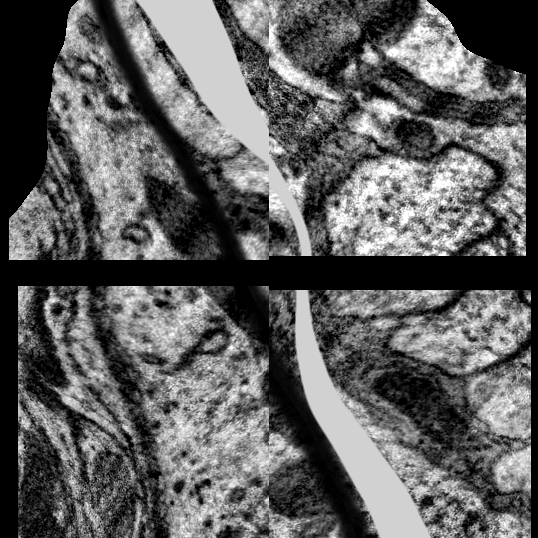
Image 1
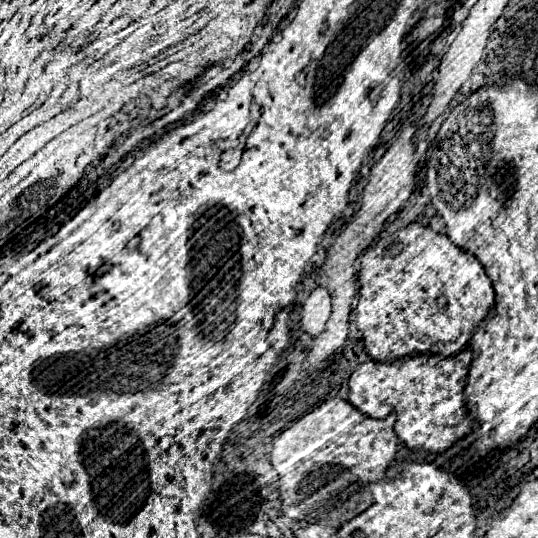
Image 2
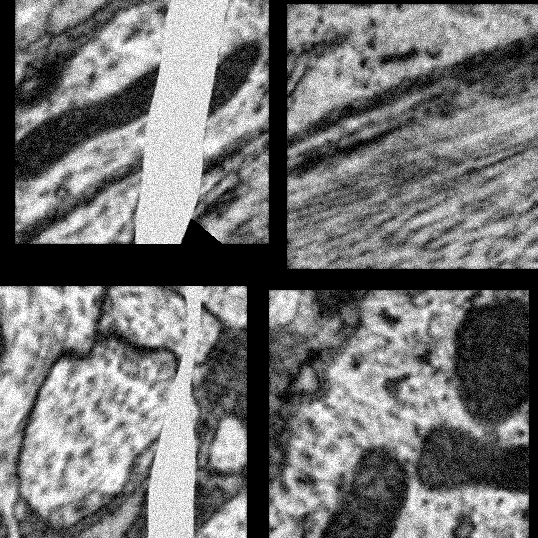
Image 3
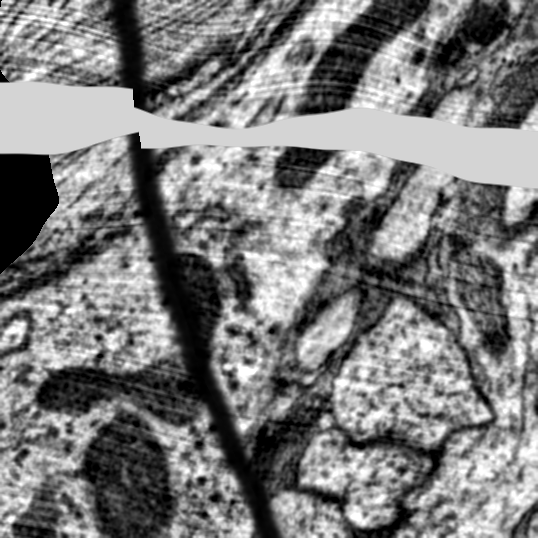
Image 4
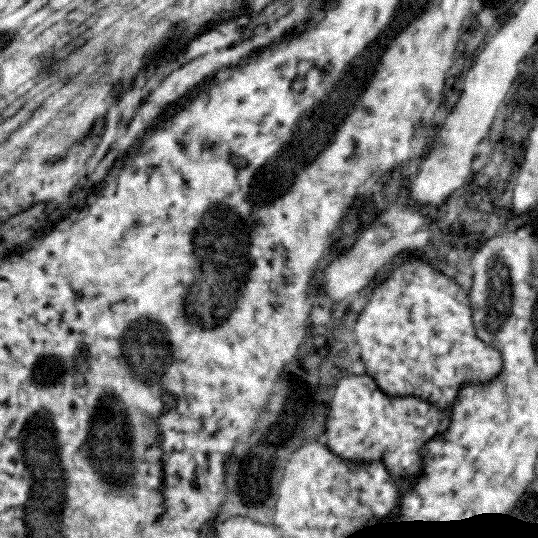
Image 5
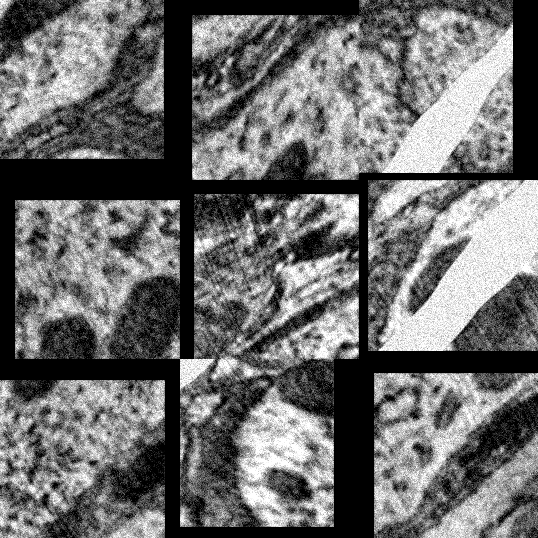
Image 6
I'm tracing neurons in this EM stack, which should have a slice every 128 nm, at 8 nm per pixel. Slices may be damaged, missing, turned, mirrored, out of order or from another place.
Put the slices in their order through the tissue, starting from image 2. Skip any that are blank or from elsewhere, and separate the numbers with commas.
2, 3, 4, 5, 1, 6

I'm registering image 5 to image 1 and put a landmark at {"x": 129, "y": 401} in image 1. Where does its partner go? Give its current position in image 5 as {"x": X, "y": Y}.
{"x": 152, "y": 122}

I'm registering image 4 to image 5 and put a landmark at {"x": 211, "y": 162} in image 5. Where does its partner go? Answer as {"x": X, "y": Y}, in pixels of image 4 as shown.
{"x": 179, "y": 216}

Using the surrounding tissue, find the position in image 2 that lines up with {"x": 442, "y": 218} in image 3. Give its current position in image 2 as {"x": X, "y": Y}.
{"x": 58, "y": 34}

